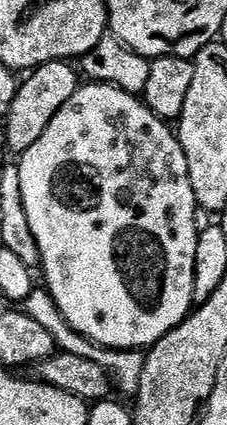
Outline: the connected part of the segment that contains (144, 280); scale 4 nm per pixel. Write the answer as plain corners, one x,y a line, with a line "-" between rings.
87,81
76,89
73,97
69,97
69,101
65,101
65,105
61,105
57,117
53,117
53,121
49,121
49,129
45,129
45,133
41,133
40,139
27,151
22,152
21,158
17,163
20,171
21,197
24,201
25,216
28,218
29,229
32,230
33,237
36,239
37,249
39,250
39,262
41,264
41,270
43,269
43,279
47,282
44,283
45,290
51,294
53,301
57,305
57,309
61,309
61,317
65,317
65,321
69,321
71,328
77,333
81,333
81,337
93,341
98,347
109,347
114,351
149,349
154,343
161,341
161,337
165,337
165,333
169,333
174,327
181,325
181,321
186,319
193,310
193,304
195,303
195,258
197,257
197,241
199,240
200,232
200,228
198,226
195,227
197,204
195,202
195,194
193,193
193,185
189,181
189,161
185,161
185,149
181,149
178,134
172,128
170,131
167,127
170,126
164,120
157,118
147,108
146,103
143,102
138,94
125,92
111,83

